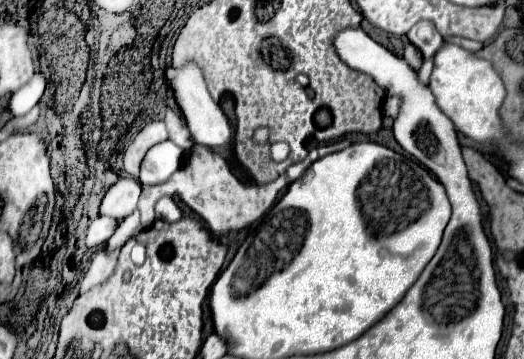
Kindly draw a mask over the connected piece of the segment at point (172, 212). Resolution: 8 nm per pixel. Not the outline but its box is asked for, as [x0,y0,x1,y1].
[155,198,182,222]

